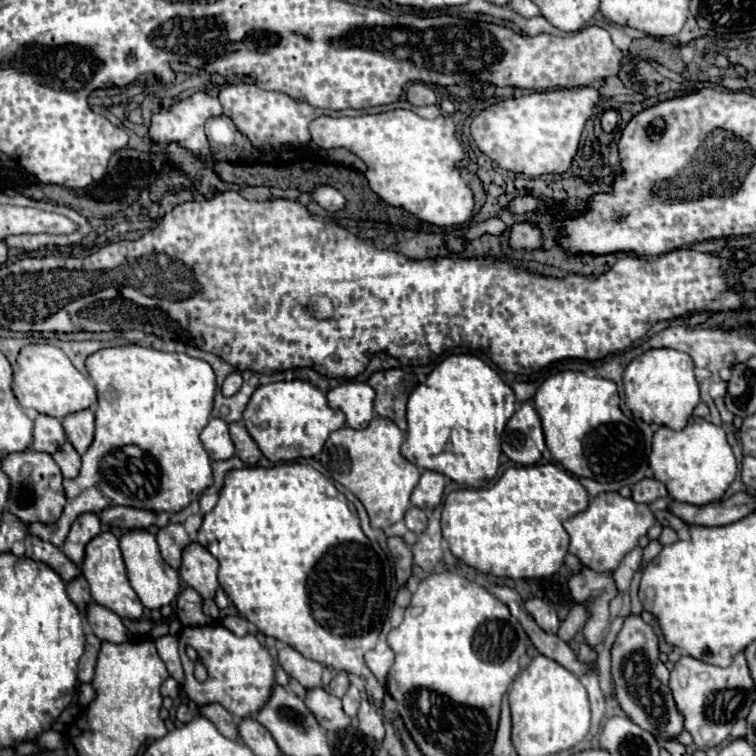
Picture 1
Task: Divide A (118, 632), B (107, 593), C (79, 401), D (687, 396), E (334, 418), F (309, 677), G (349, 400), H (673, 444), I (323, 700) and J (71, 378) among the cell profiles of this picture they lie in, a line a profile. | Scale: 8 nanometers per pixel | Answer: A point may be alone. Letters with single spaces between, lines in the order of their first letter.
A
B
C J
D
E
F
G
H
I

